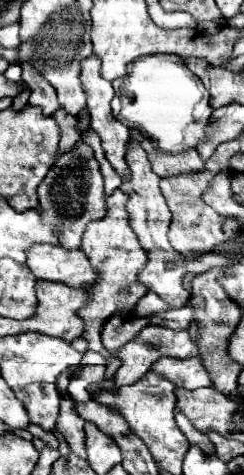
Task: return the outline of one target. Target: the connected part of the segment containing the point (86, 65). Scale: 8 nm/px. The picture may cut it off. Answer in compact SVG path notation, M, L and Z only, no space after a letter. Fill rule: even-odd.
M91 55L91 57L85 57L83 61L81 61L81 85L83 85L83 89L85 89L85 93L87 93L87 109L89 109L89 117L91 117L91 127L99 133L99 137L101 137L101 145L103 145L103 149L105 149L105 157L107 157L107 161L113 165L113 169L121 175L121 179L123 177L127 177L127 163L123 161L123 153L125 153L125 149L127 149L127 141L129 141L129 129L123 125L123 123L119 123L117 119L113 119L113 115L111 115L111 99L113 99L113 87L111 87L111 83L109 81L105 81L103 77L101 77L101 61L99 61L99 57L95 57L95 55Z

